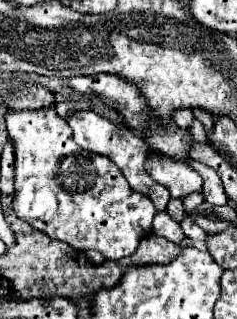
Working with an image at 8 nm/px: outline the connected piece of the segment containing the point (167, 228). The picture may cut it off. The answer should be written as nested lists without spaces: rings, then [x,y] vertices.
[[[158,213],[154,217],[154,225],[152,225],[152,231],[156,235],[162,235],[170,241],[174,241],[176,245],[180,245],[180,241],[186,237],[178,225],[178,221],[174,221],[172,217],[166,217],[166,213]]]

